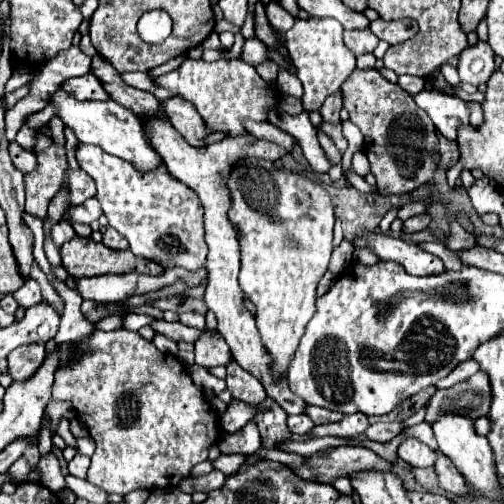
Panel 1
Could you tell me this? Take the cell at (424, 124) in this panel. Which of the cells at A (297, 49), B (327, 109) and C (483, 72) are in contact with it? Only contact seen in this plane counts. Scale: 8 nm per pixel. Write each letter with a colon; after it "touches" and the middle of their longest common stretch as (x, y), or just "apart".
A: touches (346, 78)
B: touches (342, 96)
C: apart

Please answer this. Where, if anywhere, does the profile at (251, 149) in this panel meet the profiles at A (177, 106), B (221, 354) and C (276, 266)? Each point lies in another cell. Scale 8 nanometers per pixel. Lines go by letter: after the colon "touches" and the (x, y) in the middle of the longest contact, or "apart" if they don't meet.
A: touches (177, 130)
B: touches (227, 343)
C: touches (229, 219)

